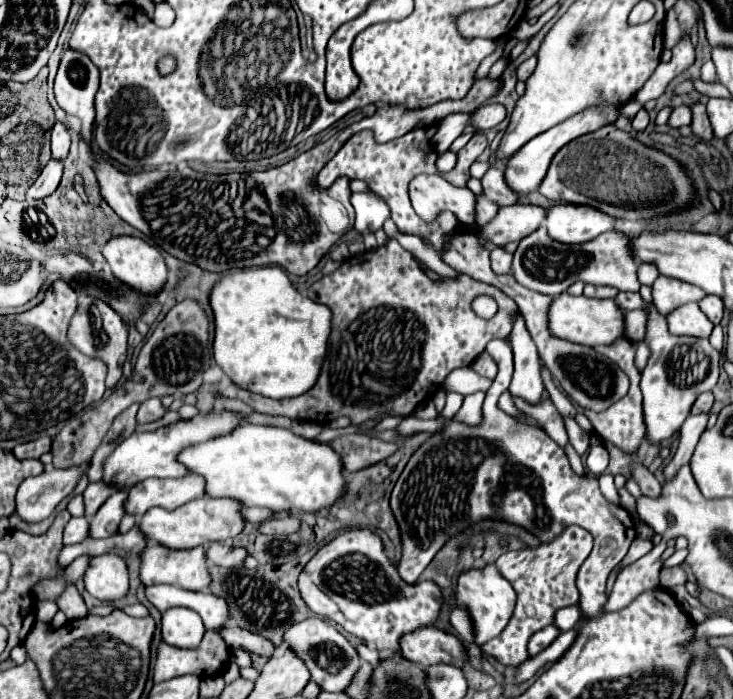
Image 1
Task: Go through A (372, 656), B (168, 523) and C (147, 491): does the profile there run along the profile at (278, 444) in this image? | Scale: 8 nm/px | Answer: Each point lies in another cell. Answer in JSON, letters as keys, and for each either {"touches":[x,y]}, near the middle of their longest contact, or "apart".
{"A":"apart","B":{"touches":[227,497]},"C":{"touches":[204,481]}}

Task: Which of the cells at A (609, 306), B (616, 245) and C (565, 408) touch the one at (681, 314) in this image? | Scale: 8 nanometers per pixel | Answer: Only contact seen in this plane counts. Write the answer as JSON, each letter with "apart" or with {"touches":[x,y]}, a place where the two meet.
{"A":"apart","B":"apart","C":"apart"}

